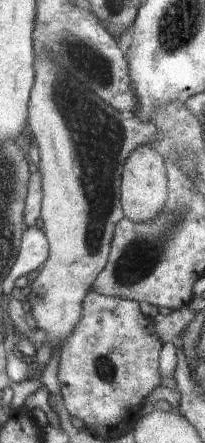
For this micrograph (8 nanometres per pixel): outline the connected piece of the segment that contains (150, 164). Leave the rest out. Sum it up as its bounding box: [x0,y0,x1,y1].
[120,144,167,223]

